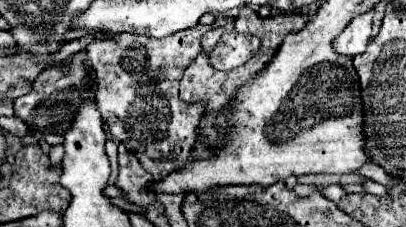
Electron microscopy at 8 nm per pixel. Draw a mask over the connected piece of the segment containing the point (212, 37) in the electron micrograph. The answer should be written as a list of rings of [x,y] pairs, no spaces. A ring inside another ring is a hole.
[[[214,28],[214,30],[210,30],[204,38],[202,38],[202,46],[204,46],[204,52],[208,52],[208,50],[212,50],[214,48],[214,44],[218,42],[218,38],[224,34],[224,28]]]

